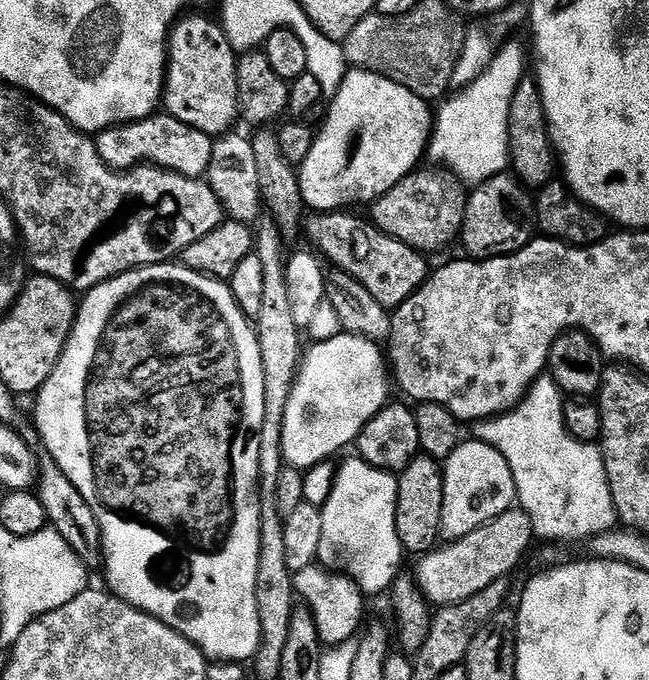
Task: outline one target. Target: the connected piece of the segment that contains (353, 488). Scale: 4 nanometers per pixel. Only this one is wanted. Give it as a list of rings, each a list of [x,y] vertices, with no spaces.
[[[355,458],[339,465],[332,493],[322,509],[319,563],[351,576],[368,598],[391,589],[396,577],[401,575],[400,563],[406,559],[396,529],[399,490],[399,479],[391,471]]]

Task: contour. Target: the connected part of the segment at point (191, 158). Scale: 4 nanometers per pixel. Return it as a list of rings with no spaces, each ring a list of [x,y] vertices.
[[[153,114],[144,120],[134,120],[130,124],[107,128],[95,137],[95,141],[98,154],[111,168],[127,170],[155,166],[194,177],[207,173],[214,143],[213,137],[167,114]]]

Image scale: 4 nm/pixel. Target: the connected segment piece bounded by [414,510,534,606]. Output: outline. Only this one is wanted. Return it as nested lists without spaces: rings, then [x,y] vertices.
[[[509,510],[460,540],[445,543],[427,553],[414,576],[421,592],[433,605],[451,606],[466,598],[474,598],[474,594],[486,590],[490,582],[511,577],[511,572],[523,562],[532,540],[531,517],[523,510]]]

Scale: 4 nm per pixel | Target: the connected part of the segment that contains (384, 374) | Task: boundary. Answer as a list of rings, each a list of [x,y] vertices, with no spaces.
[[[341,334],[334,336],[329,340],[322,341],[320,343],[313,343],[313,348],[307,349],[306,355],[303,357],[302,363],[299,365],[299,371],[295,384],[292,388],[292,393],[289,394],[288,405],[286,406],[284,416],[283,432],[281,434],[281,446],[283,448],[283,459],[287,461],[293,468],[299,468],[301,470],[307,470],[314,467],[315,464],[323,464],[333,459],[332,455],[335,452],[340,452],[348,443],[350,445],[357,439],[363,429],[367,426],[371,420],[379,414],[385,408],[385,405],[389,403],[388,398],[388,380],[390,384],[390,368],[386,363],[386,356],[380,353],[381,345],[377,341],[367,338],[367,336]]]

